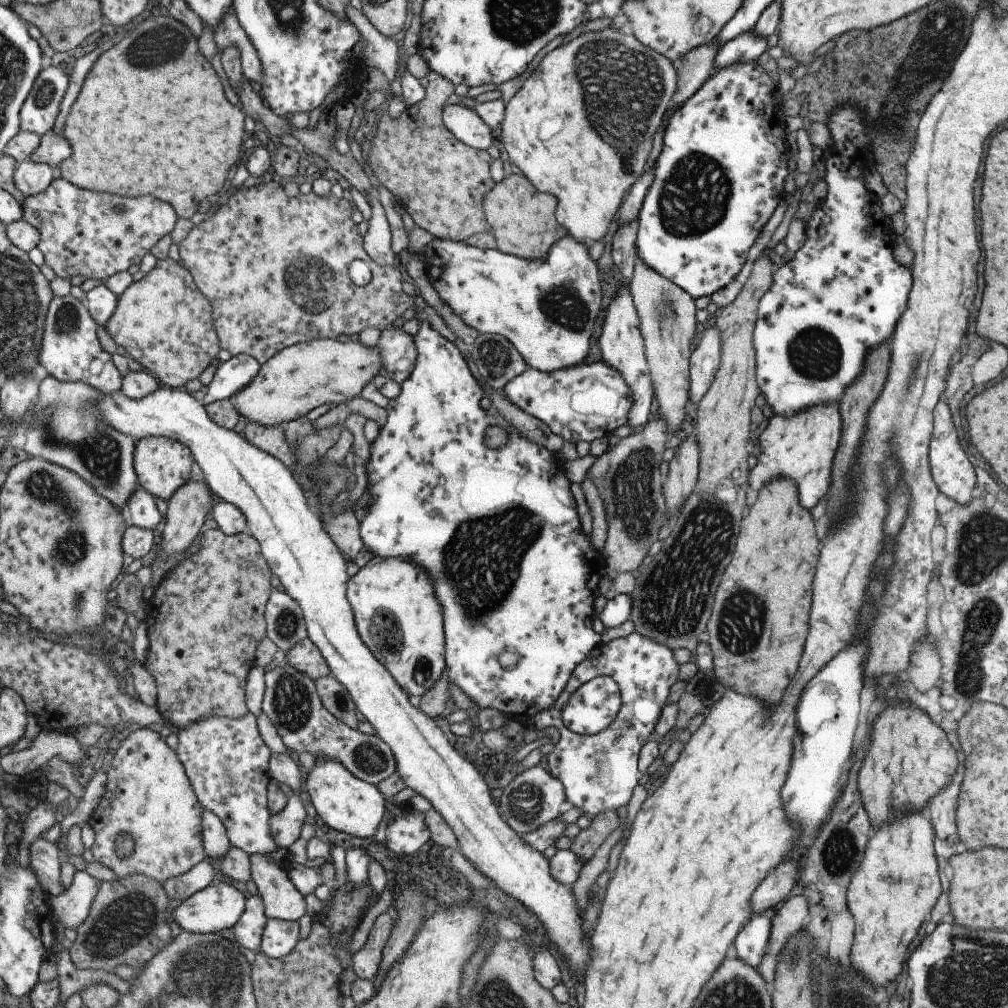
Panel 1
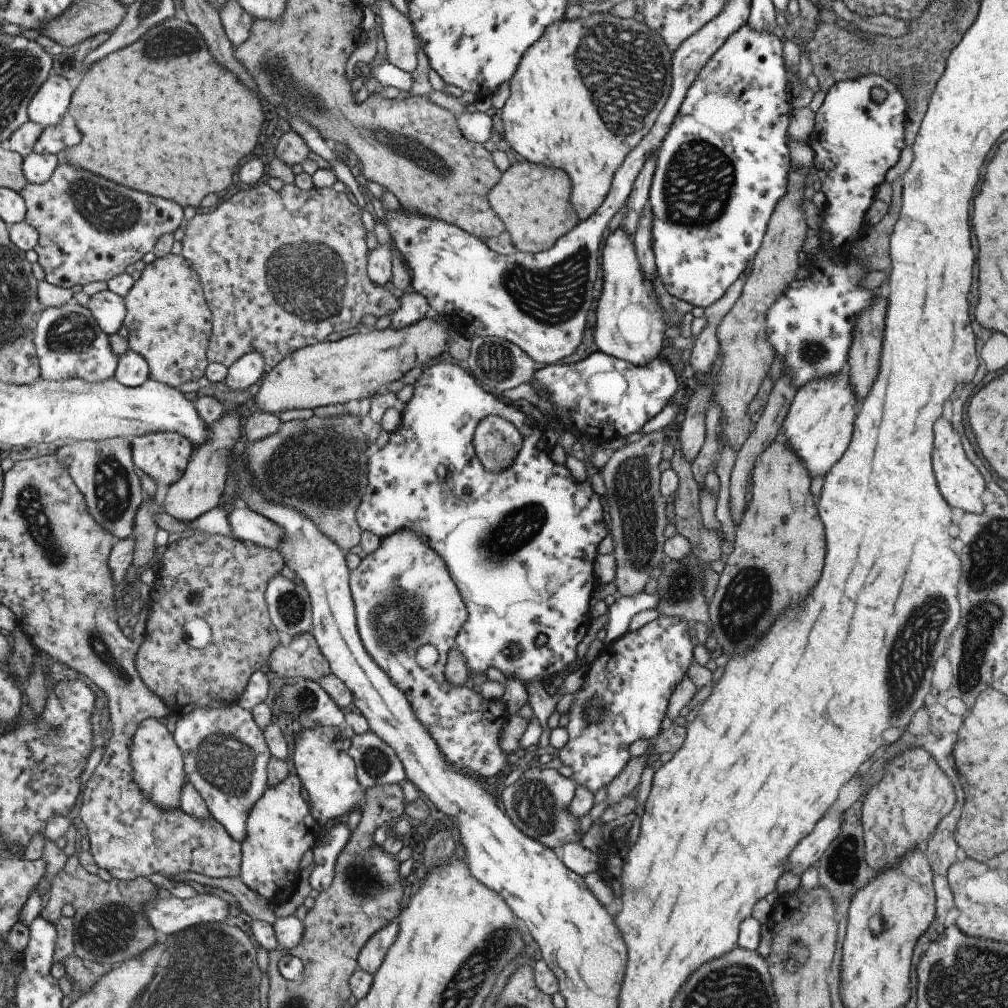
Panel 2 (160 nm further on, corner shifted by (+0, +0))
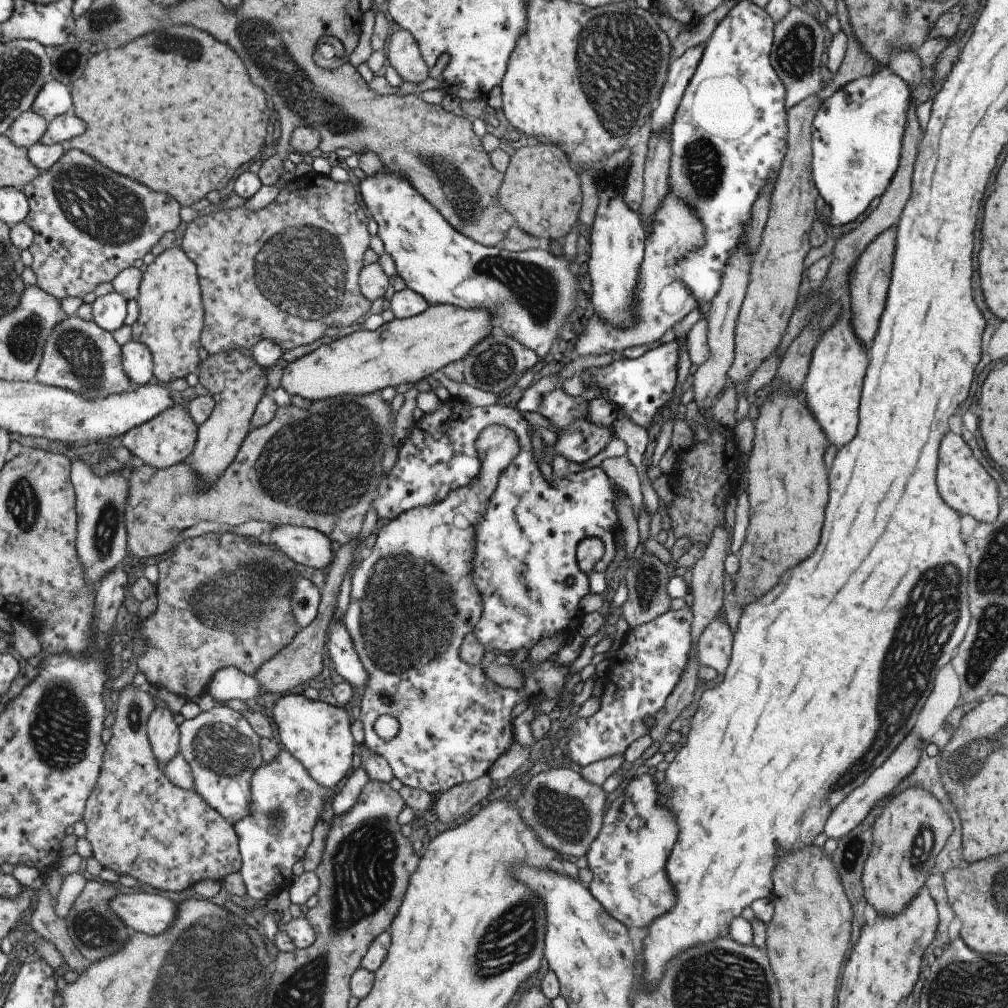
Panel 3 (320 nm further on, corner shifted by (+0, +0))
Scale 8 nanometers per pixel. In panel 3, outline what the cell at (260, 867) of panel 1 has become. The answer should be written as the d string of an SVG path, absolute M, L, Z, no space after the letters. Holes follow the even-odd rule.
M284 749L251 774L251 800L247 816L232 824L238 843L240 866L238 874L246 895L253 900L265 900L287 887L293 876L291 868L302 861L311 842L311 831L327 798L333 799L335 790L323 788L311 780L307 770Z

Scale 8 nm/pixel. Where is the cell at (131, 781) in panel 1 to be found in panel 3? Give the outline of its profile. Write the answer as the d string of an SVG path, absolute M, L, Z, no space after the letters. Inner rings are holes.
M155 707L146 722L147 742L157 764L163 768L178 752L178 726L167 708Z

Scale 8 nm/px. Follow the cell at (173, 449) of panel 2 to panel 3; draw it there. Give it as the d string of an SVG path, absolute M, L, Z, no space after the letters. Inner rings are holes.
M173 404L165 412L139 424L137 428L125 432L121 436L121 446L127 448L133 456L137 456L141 462L155 466L155 468L167 468L177 462L183 462L191 455L193 444L195 444L197 426L189 417L187 410L179 404Z

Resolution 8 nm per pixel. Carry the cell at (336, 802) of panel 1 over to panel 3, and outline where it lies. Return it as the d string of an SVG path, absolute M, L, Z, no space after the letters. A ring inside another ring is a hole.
M287 694L275 702L272 720L283 749L297 760L311 780L323 788L334 788L351 770L355 744L351 736L351 718L347 708L309 700L302 694Z

